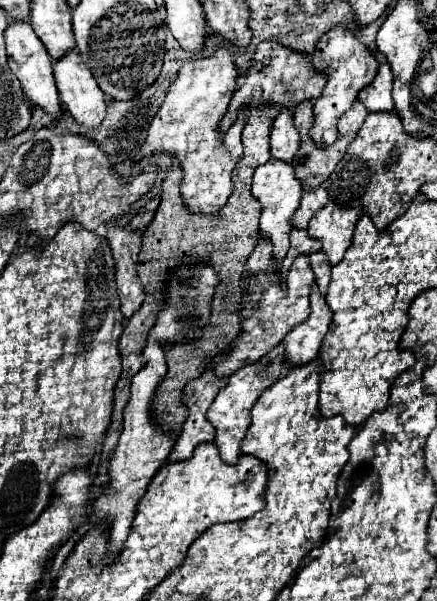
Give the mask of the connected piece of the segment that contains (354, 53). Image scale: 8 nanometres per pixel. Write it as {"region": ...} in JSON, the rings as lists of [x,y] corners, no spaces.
{"region":[[[334,26],[318,42],[318,50],[312,54],[312,64],[318,72],[326,74],[324,92],[318,100],[314,100],[314,124],[310,128],[310,138],[314,140],[314,144],[318,148],[324,148],[336,140],[338,118],[346,110],[350,110],[358,92],[376,76],[378,62],[376,62],[376,56],[372,52],[368,52],[368,48],[352,32],[348,32],[344,26]]]}

